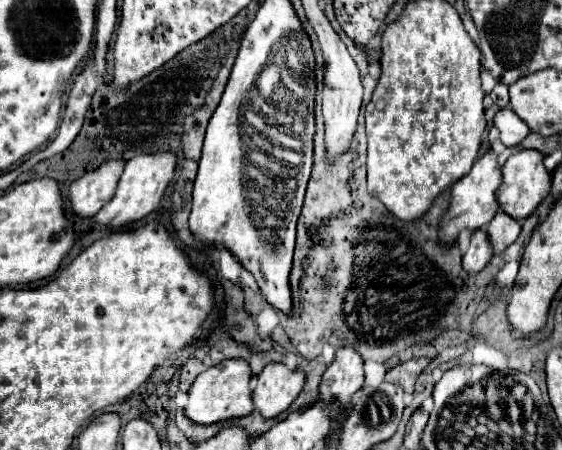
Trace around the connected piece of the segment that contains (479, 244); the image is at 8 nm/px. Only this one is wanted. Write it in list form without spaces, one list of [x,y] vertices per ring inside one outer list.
[[[477,230],[477,234],[471,236],[469,250],[463,256],[463,268],[469,274],[475,274],[491,260],[491,256],[493,256],[493,248],[491,248],[487,232],[485,230]]]

